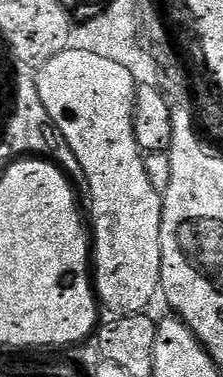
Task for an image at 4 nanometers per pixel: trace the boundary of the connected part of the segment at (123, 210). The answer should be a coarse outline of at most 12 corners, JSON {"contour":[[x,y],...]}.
{"contour":[[63,50],[38,96],[86,172],[94,290],[116,316],[160,285],[162,194],[126,67]]}

